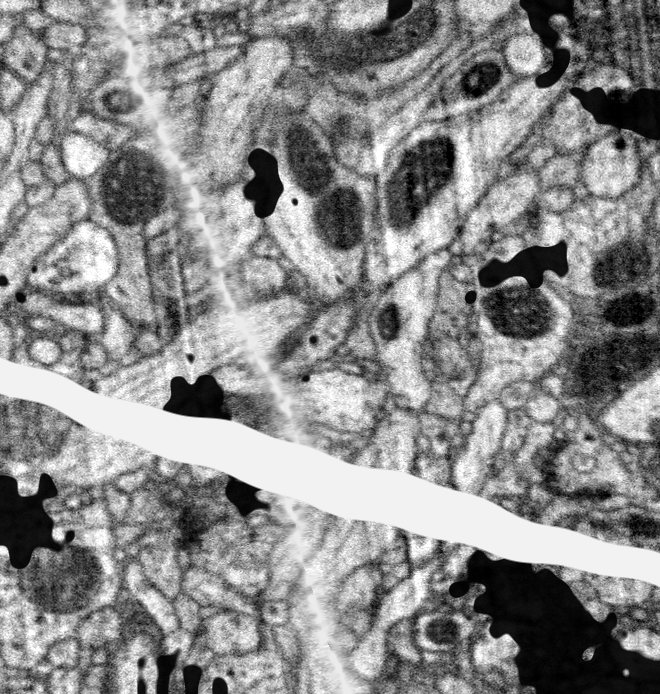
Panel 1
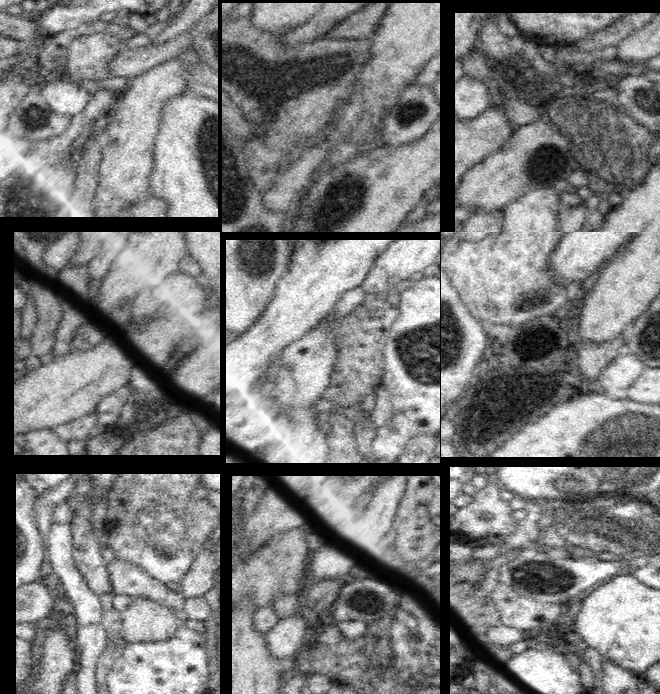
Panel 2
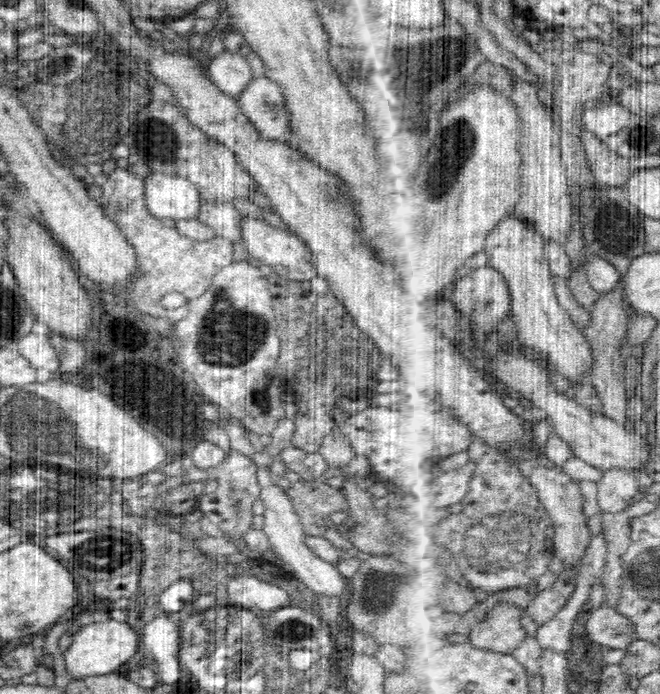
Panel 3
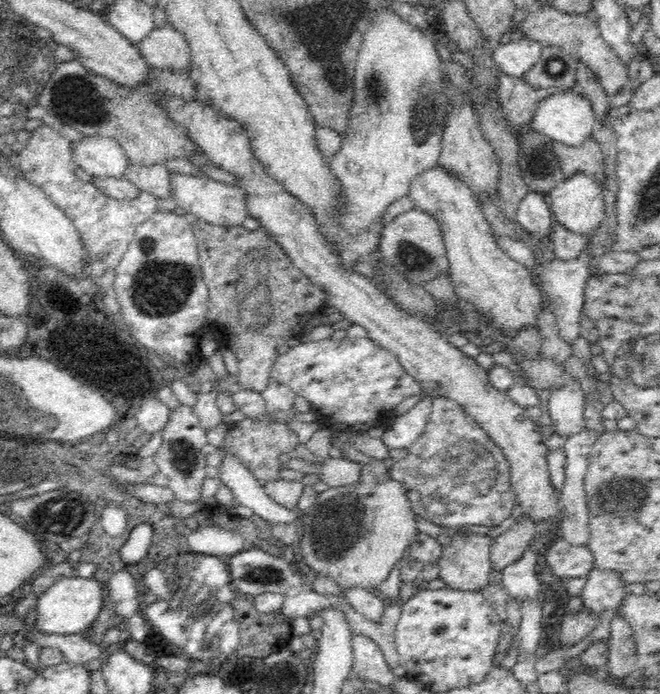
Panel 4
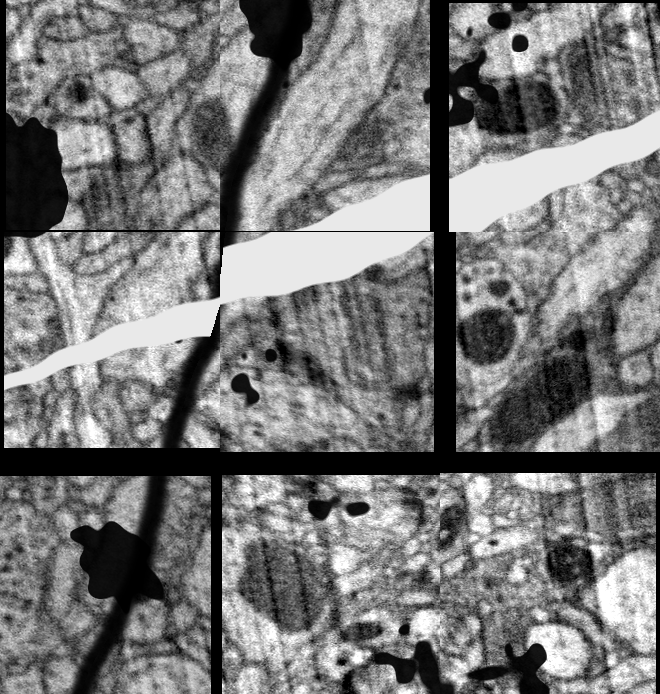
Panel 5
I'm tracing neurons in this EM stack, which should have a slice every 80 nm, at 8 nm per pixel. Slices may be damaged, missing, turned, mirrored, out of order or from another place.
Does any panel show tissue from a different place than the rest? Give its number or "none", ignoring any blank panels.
none

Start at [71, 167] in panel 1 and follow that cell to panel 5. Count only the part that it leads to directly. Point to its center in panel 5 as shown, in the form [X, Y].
[77, 143]

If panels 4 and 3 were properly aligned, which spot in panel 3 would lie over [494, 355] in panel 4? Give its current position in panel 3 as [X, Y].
[552, 421]

